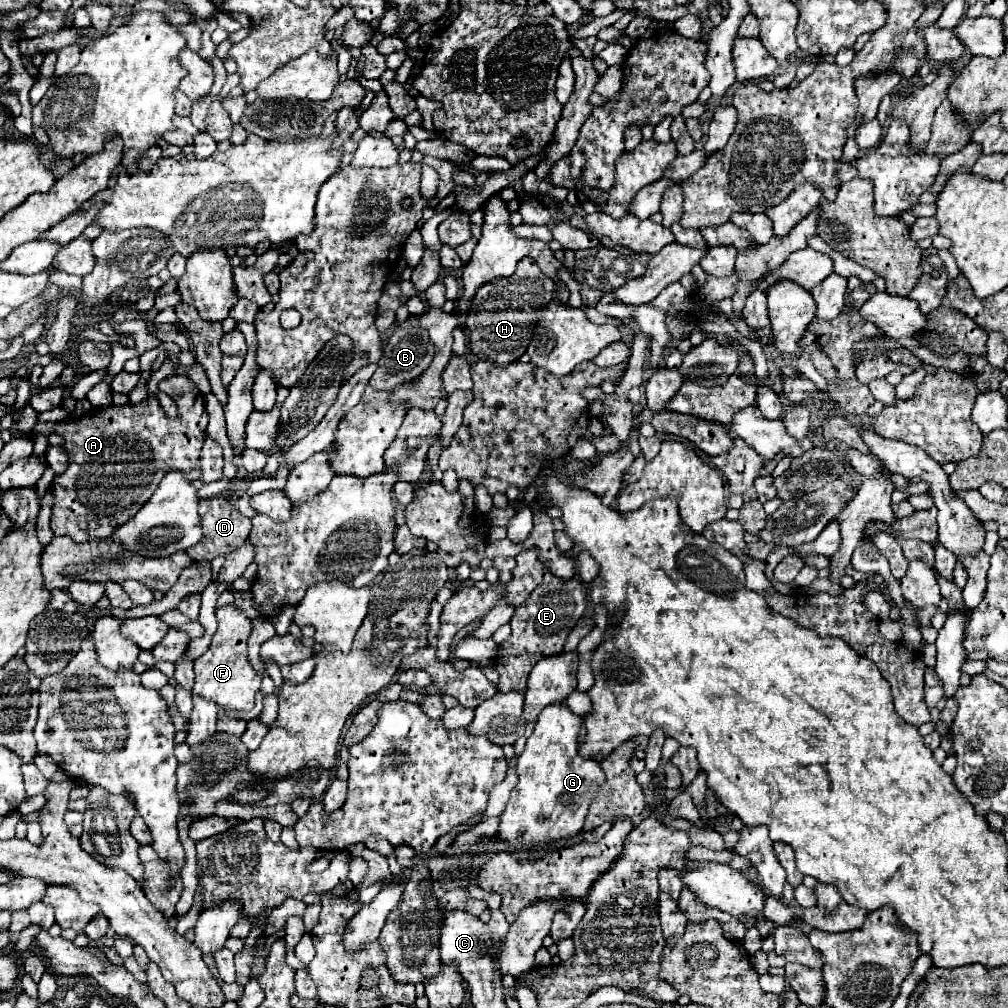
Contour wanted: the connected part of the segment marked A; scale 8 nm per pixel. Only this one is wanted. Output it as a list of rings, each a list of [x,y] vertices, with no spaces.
[[[187,376],[161,380],[159,390],[177,402],[177,420],[165,418],[157,396],[149,394],[139,404],[91,410],[79,420],[35,424],[31,436],[57,432],[63,436],[63,448],[69,456],[67,472],[55,476],[51,484],[51,530],[55,536],[69,536],[75,542],[107,538],[121,522],[133,518],[167,472],[177,470],[189,480],[199,478],[199,454],[205,444],[205,432],[199,430],[197,422],[205,410],[203,394]]]

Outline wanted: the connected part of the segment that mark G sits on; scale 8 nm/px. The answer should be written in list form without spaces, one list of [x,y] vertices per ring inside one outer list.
[[[553,704],[545,706],[545,710],[539,714],[535,722],[533,734],[527,738],[525,750],[519,756],[517,762],[517,776],[519,782],[511,792],[511,798],[501,814],[501,824],[497,836],[511,842],[511,850],[521,850],[529,846],[541,846],[551,840],[567,838],[577,834],[583,828],[587,810],[591,806],[591,800],[595,798],[597,790],[605,782],[605,772],[601,764],[595,758],[581,758],[577,752],[577,734],[583,726],[583,718],[573,714],[565,704]]]

